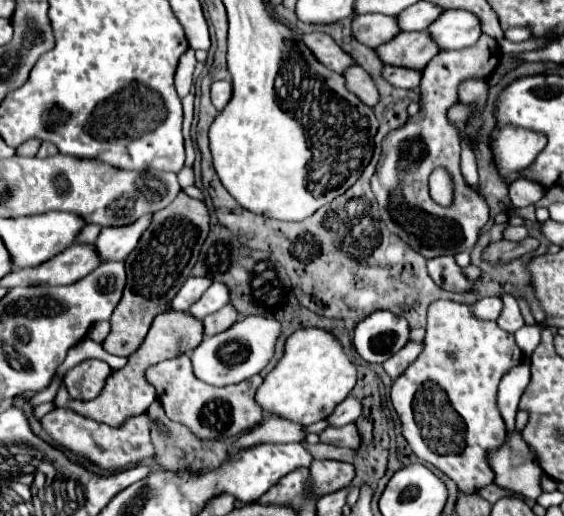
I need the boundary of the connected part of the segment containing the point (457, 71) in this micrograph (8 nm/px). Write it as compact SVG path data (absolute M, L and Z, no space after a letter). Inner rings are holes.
M483 34L473 48L439 52L425 68L421 76L421 110L417 116L407 118L407 122L389 132L381 144L381 160L371 178L371 190L379 202L379 216L385 220L387 228L409 244L415 252L425 258L437 258L443 254L455 256L459 252L469 252L477 242L479 230L489 218L489 206L483 196L465 182L459 168L459 136L453 124L449 124L445 112L457 102L457 86L467 78L489 78L497 64L501 62L499 44ZM443 166L451 172L455 180L457 204L441 208L429 196L427 178L433 168Z

